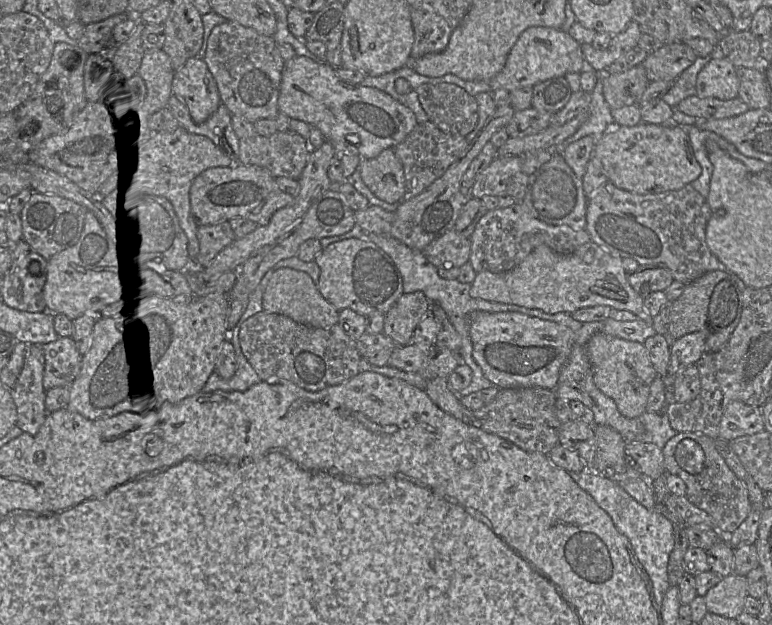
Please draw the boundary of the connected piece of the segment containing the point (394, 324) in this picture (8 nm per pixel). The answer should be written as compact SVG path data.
M421 291L403 293L386 313L383 332L397 347L411 343L415 328L430 312L431 305Z

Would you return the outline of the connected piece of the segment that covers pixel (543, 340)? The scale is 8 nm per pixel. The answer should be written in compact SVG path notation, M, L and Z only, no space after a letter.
M519 312L470 313L470 338L472 355L483 374L500 389L519 387L541 387L554 390L558 384L560 370L568 359L574 345L574 333L559 323L543 320Z

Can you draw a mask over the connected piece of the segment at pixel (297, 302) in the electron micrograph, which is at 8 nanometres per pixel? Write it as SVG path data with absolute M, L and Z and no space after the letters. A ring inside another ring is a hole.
M280 268L271 275L263 291L262 308L315 328L330 328L339 321L339 311L320 294L311 277L291 268Z

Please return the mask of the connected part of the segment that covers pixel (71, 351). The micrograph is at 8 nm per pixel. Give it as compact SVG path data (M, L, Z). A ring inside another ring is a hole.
M59 337L41 346L44 357L43 387L48 391L58 386L71 386L78 376L82 357L72 337Z

